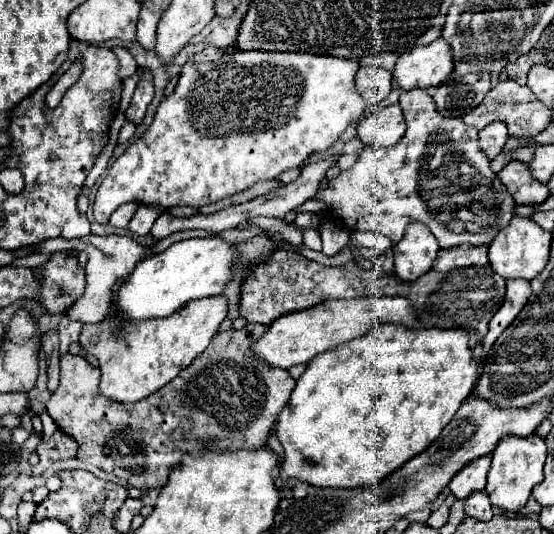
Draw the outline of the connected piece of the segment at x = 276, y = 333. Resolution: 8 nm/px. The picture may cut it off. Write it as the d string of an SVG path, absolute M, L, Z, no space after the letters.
M355 297L355 299L329 299L311 309L301 309L277 317L267 325L265 333L251 345L251 353L277 369L305 365L319 353L331 351L349 339L365 335L371 327L381 323L401 323L415 327L415 311L405 297Z

